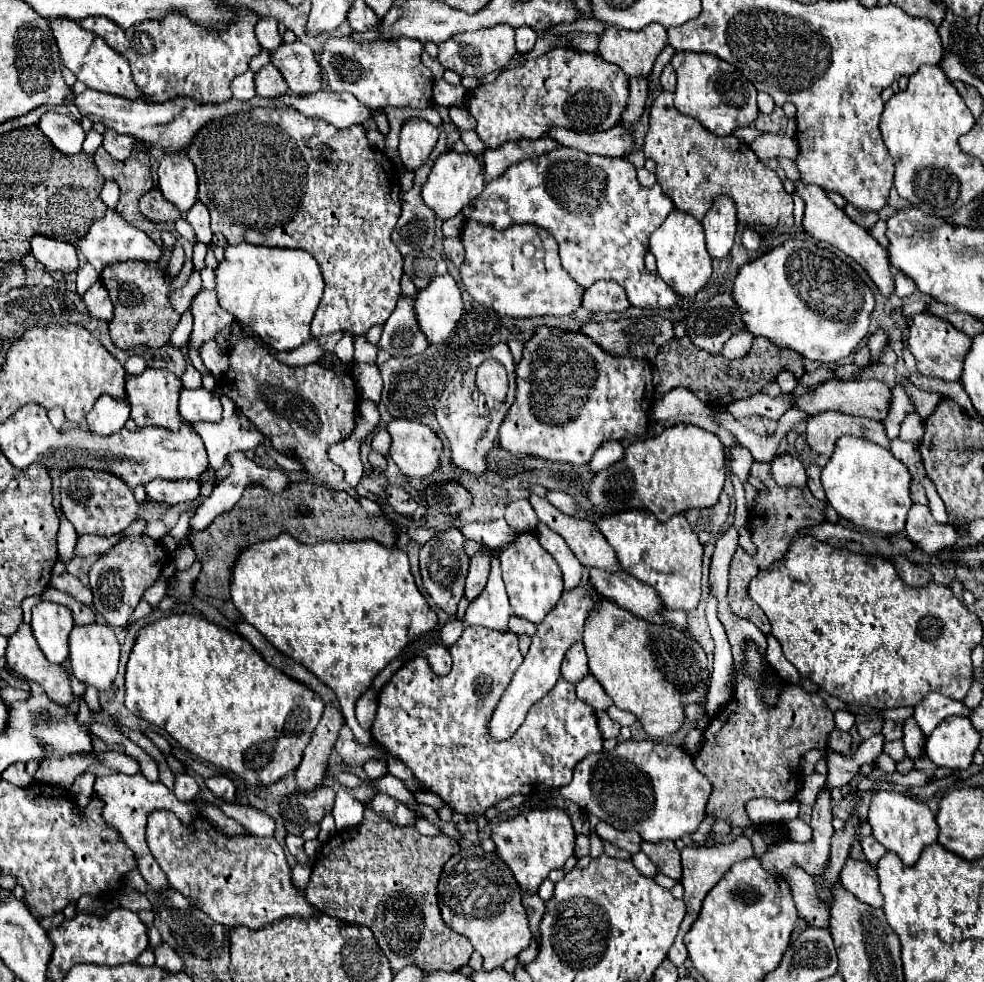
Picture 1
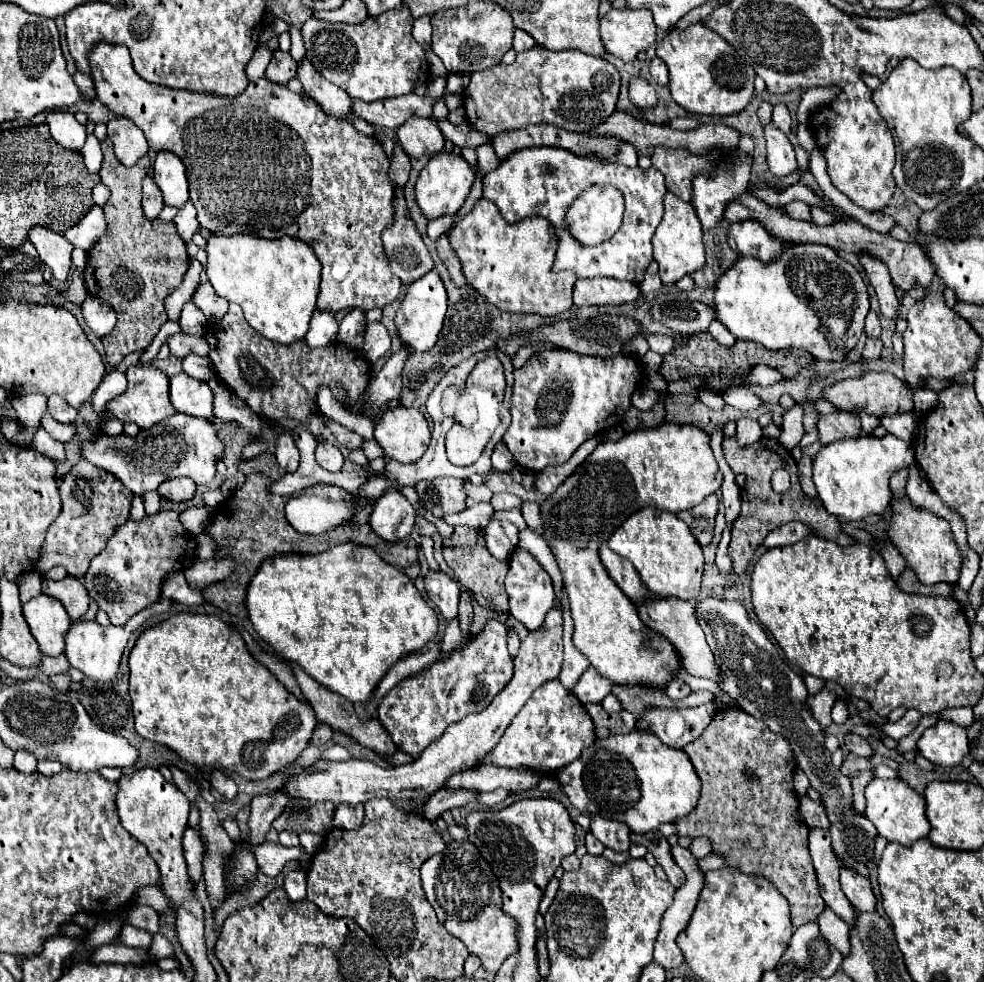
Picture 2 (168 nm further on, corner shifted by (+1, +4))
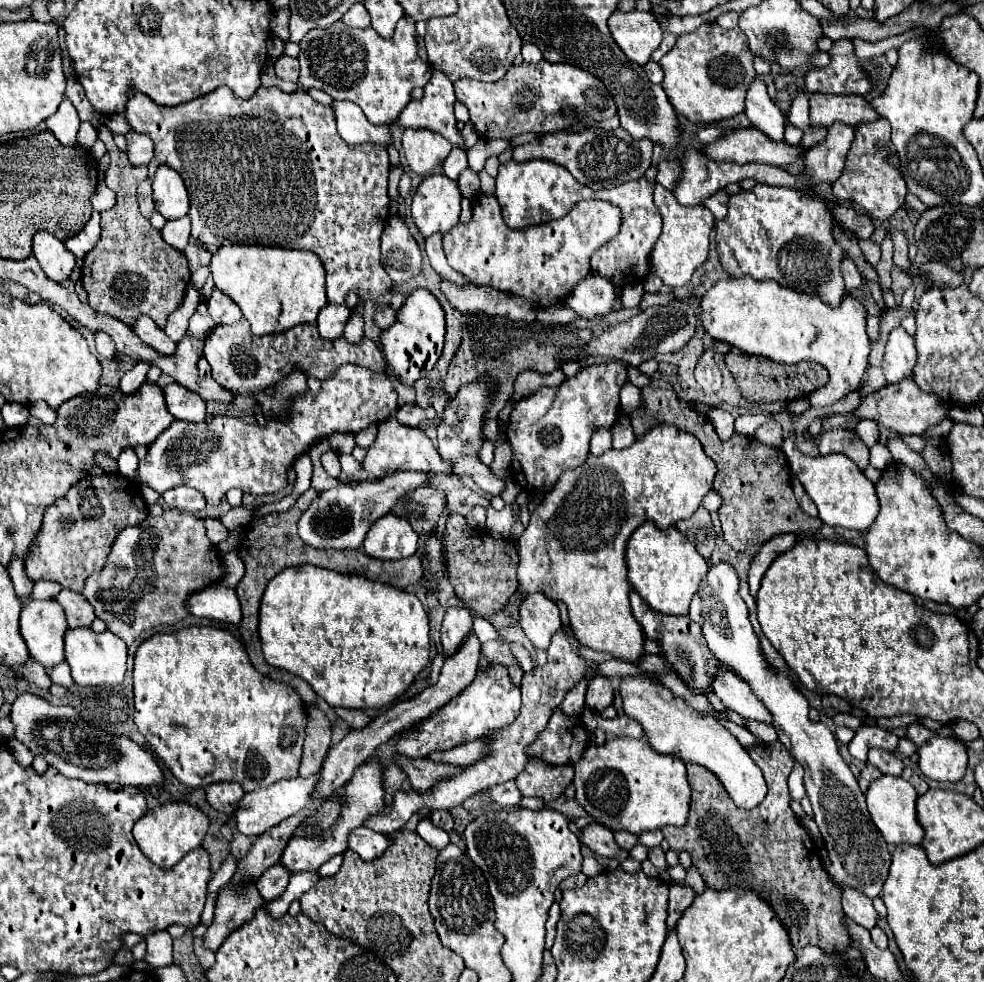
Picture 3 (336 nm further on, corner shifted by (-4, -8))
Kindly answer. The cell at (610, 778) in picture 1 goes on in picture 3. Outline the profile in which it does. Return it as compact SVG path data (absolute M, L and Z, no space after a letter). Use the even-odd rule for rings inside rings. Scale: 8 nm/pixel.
M614 737L606 739L604 745L588 745L582 753L582 759L574 763L574 771L578 803L586 809L588 815L592 815L598 823L612 831L628 831L638 835L640 831L662 829L664 825L684 825L684 821L688 819L692 789L686 781L686 765L678 757L656 753L646 737Z

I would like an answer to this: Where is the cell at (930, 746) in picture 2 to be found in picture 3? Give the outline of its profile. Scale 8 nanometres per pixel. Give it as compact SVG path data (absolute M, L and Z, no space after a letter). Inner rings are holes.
M932 735L918 747L918 769L932 781L958 783L966 773L966 763L966 747L950 737Z

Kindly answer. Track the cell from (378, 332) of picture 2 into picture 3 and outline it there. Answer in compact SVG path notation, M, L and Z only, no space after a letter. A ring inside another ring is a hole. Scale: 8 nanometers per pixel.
M380 305L380 307L376 309L374 321L376 321L376 325L380 325L382 329L386 329L388 325L392 325L392 321L396 321L396 311L392 309L392 305Z

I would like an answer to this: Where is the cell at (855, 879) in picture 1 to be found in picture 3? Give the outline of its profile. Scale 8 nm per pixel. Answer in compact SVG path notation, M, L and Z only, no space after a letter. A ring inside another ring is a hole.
M846 887L842 891L842 907L844 907L846 917L852 919L854 923L862 925L864 929L872 929L876 925L878 913L872 907L872 899L864 897L860 891L856 891L852 887Z

